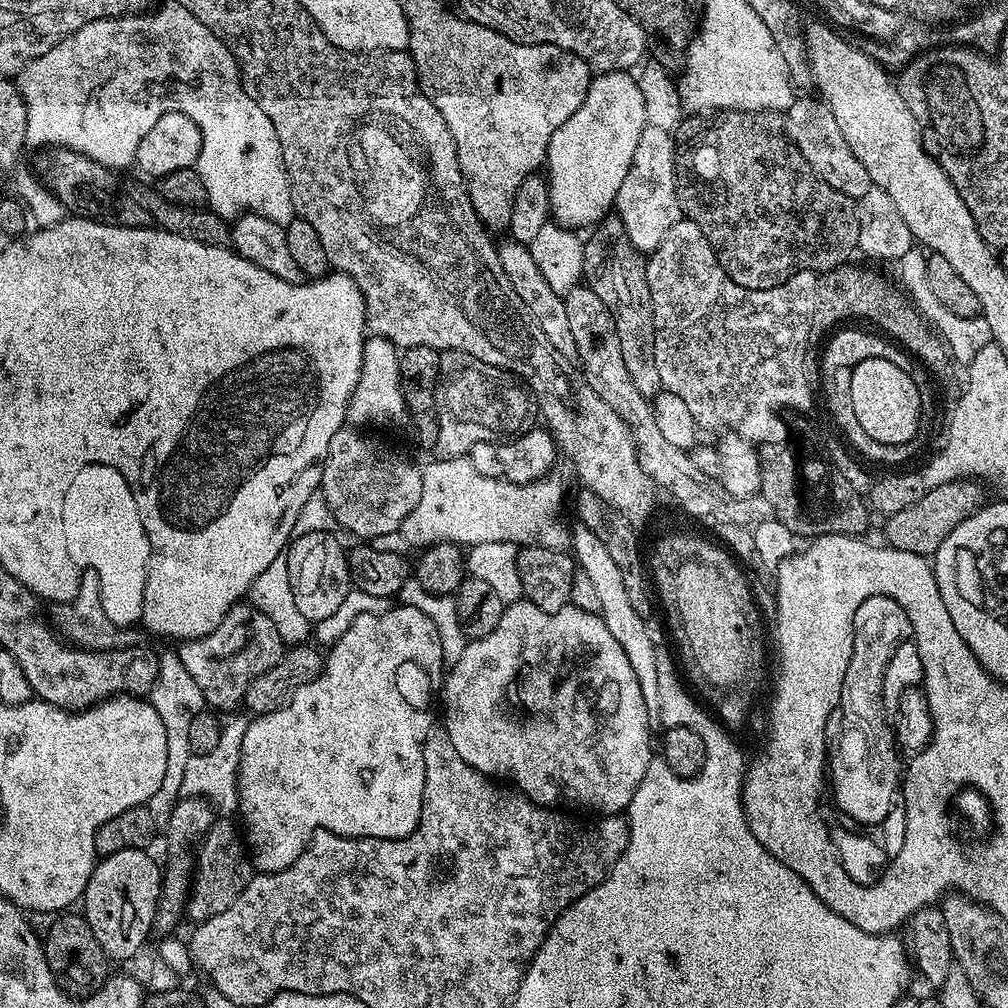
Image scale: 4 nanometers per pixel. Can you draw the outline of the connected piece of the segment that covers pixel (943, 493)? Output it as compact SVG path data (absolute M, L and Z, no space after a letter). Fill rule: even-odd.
M965 478L933 485L928 494L914 502L914 506L906 506L906 510L898 510L898 514L883 521L884 536L888 539L885 541L903 552L918 554L925 558L935 557L936 551L940 549L942 542L946 542L946 538L950 538L952 531L984 507L986 497L980 484L983 483L979 479Z

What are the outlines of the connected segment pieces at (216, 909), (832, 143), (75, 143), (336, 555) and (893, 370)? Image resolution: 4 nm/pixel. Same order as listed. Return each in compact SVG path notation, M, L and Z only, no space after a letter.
M217 819L216 823L210 826L210 830L204 833L198 847L195 849L195 852L197 852L196 856L194 852L192 887L188 889L188 900L186 903L186 916L188 914L192 922L209 920L214 914L222 914L222 910L226 910L231 906L234 898L238 898L238 894L242 894L242 890L246 890L246 886L250 883L254 875L250 853L245 841L242 839L241 829L237 825L235 828L228 820L231 819Z
M797 98L786 113L786 127L788 137L792 143L798 146L798 150L810 162L810 166L834 190L846 194L853 202L860 200L862 194L869 192L874 187L870 174L866 174L866 166L858 162L854 150L850 150L850 145L846 143L846 137L842 135L842 129L838 126L838 118L830 114L828 105L823 99L804 100Z
M178 2L164 4L157 12L152 11L90 22L22 69L19 83L24 86L32 84L32 144L69 148L113 170L131 169L136 162L138 142L146 138L150 126L154 126L162 114L182 114L180 108L244 106L246 90L236 92L236 83L242 86L242 82L240 65L233 58L232 51Z
M311 532L295 537L286 549L294 603L298 605L298 614L305 616L309 622L330 618L330 614L342 606L350 591L346 548L336 538L331 532Z
M870 358L852 369L850 397L859 425L876 442L906 443L919 428L921 399L913 373L906 373L883 358Z

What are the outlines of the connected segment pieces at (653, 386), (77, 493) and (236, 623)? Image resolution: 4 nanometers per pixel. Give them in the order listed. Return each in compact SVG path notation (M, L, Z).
M615 214L605 216L588 234L583 241L583 283L592 288L610 310L618 334L618 350L622 350L622 362L638 394L654 398L662 389L658 366L654 366L654 310L650 302L650 286L646 286L645 253L639 252L630 242L620 217Z
M87 464L78 468L72 482L64 484L64 496L60 496L60 536L64 536L64 556L68 556L70 571L75 572L80 568L80 560L85 560L94 570L99 600L106 618L115 625L137 625L144 615L145 578L148 577L151 560L152 538L141 522L133 492L118 470L101 464Z
M241 602L218 622L218 630L197 640L183 641L178 655L181 668L190 674L193 685L204 695L205 705L212 710L221 710L239 705L246 694L246 686L250 686L258 674L266 674L266 670L273 668L285 651L285 642L274 622L251 603Z

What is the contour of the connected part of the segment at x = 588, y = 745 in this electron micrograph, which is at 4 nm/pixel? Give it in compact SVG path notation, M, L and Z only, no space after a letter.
M523 598L517 600L515 604L507 605L502 614L502 622L498 622L498 626L494 626L494 630L490 630L490 634L486 634L486 638L469 640L466 650L462 650L462 658L458 658L458 662L454 662L447 669L442 685L442 700L443 696L444 720L442 720L442 727L447 730L450 742L454 742L454 750L458 754L458 758L462 758L462 762L466 762L466 766L470 766L475 772L480 772L483 776L487 776L493 781L507 782L517 793L519 793L519 795L527 796L534 804L539 804L541 806L577 804L578 807L585 808L588 812L600 812L596 814L599 814L601 817L615 816L628 809L630 802L634 798L634 790L638 790L638 782L642 782L642 777L646 774L646 766L650 766L650 762L654 759L654 752L652 752L652 728L648 725L650 710L642 698L642 690L638 686L638 678L634 678L634 670L630 667L630 660L626 658L626 654L622 654L622 646L618 646L618 642L614 642L614 634L610 634L610 630L606 630L606 626L599 615L584 612L582 609L573 606L563 608L557 612L547 612L546 610L538 610L538 606L534 606L529 600Z

